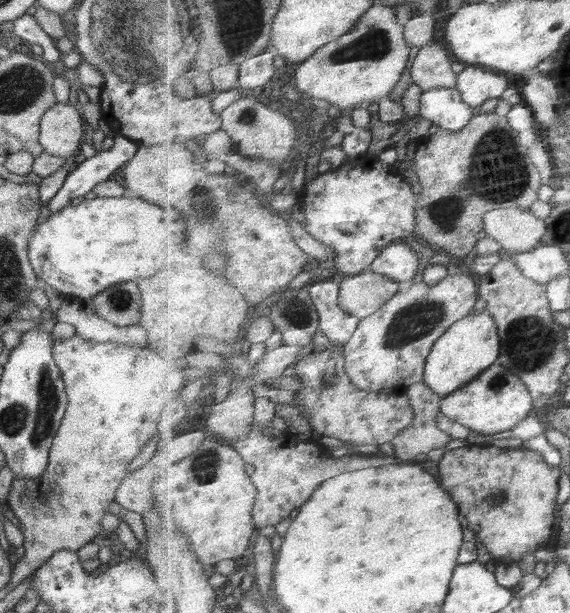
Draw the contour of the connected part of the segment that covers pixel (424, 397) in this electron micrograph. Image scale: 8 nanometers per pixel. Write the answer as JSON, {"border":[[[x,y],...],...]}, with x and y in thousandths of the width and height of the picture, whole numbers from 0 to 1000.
{"border":[[[739,622],[716,635],[714,644],[730,667],[730,685],[688,719],[704,749],[742,749],[758,732],[782,729],[796,713],[768,695],[770,664],[781,649]]]}

